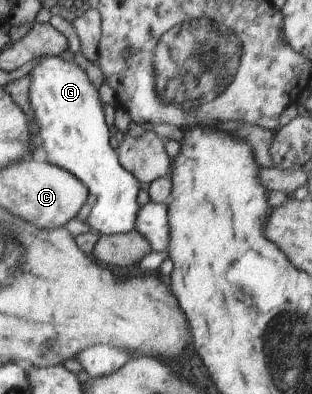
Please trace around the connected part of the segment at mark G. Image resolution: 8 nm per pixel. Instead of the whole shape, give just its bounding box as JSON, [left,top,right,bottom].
[29,55,138,235]

